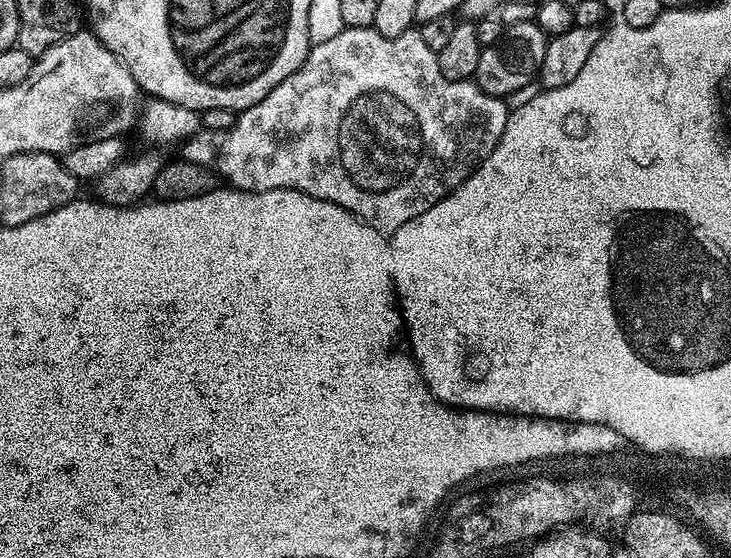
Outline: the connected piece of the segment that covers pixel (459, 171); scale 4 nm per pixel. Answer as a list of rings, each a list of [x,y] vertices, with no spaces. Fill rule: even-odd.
[[[345,27],[334,38],[327,42],[311,45],[304,64],[297,72],[290,74],[286,82],[278,82],[262,102],[243,109],[233,119],[228,129],[210,130],[203,129],[189,136],[183,141],[183,159],[189,160],[207,168],[221,181],[226,182],[227,187],[236,188],[239,192],[265,192],[275,188],[296,188],[299,192],[310,194],[314,198],[322,198],[342,206],[346,211],[359,216],[365,224],[369,224],[374,231],[381,234],[396,232],[410,218],[418,218],[434,202],[438,202],[443,196],[455,190],[460,181],[465,180],[471,172],[498,146],[498,138],[502,138],[502,130],[506,130],[509,109],[505,101],[499,96],[487,96],[472,80],[447,80],[438,70],[438,58],[436,53],[422,42],[419,31],[413,30],[406,34],[398,34],[398,38],[386,38],[378,34],[375,28],[348,28]]]

